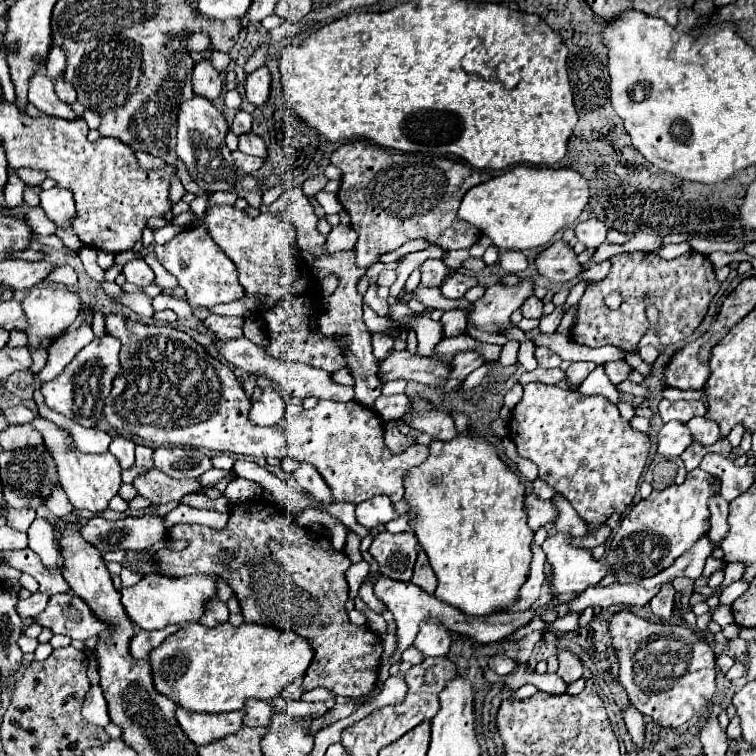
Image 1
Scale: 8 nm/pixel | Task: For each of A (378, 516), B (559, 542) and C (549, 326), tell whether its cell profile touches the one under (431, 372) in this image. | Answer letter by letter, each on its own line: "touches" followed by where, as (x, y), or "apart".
A: apart
B: apart
C: apart

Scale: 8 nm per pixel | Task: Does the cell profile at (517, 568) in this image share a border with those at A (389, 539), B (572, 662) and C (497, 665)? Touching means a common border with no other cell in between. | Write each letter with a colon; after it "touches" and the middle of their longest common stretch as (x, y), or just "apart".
A: touches (415, 536)
B: apart
C: apart

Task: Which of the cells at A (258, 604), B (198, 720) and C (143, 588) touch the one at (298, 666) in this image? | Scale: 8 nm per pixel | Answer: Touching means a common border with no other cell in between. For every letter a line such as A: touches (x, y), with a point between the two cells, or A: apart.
A: touches (294, 634)
B: touches (209, 713)
C: touches (189, 622)

